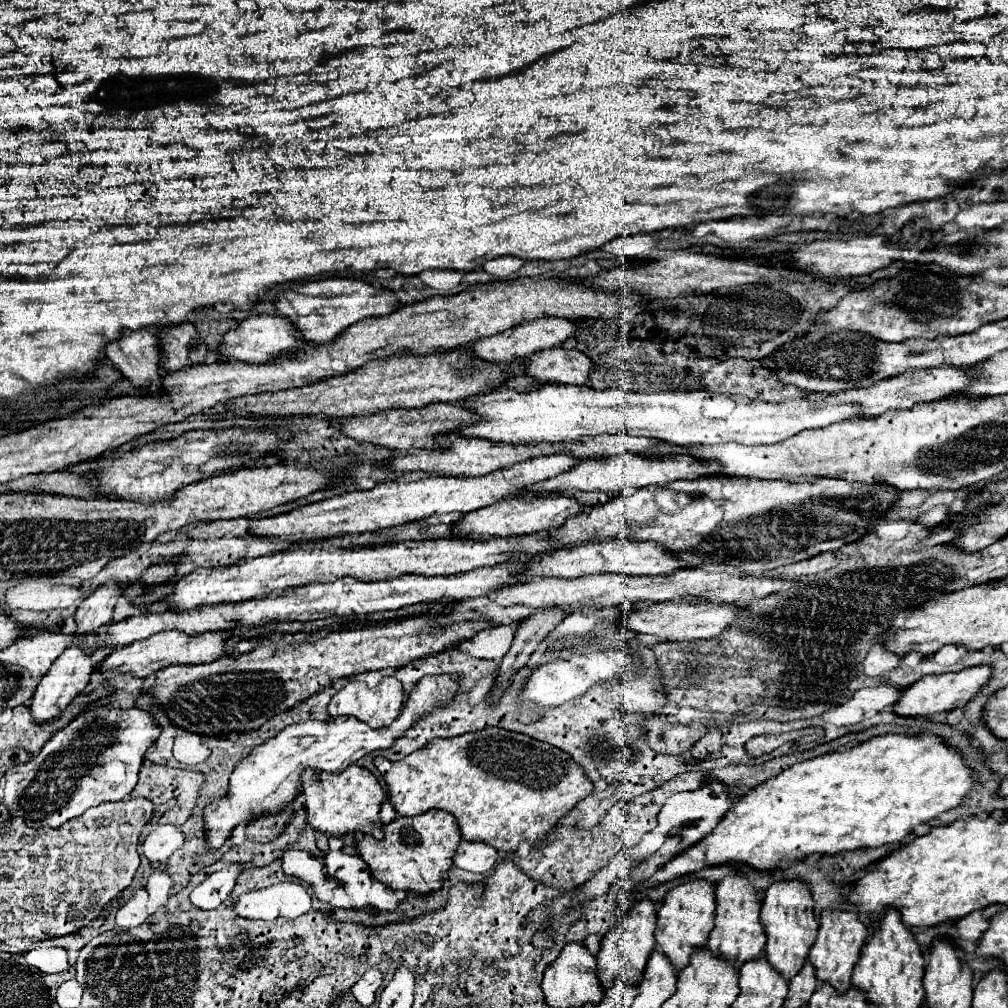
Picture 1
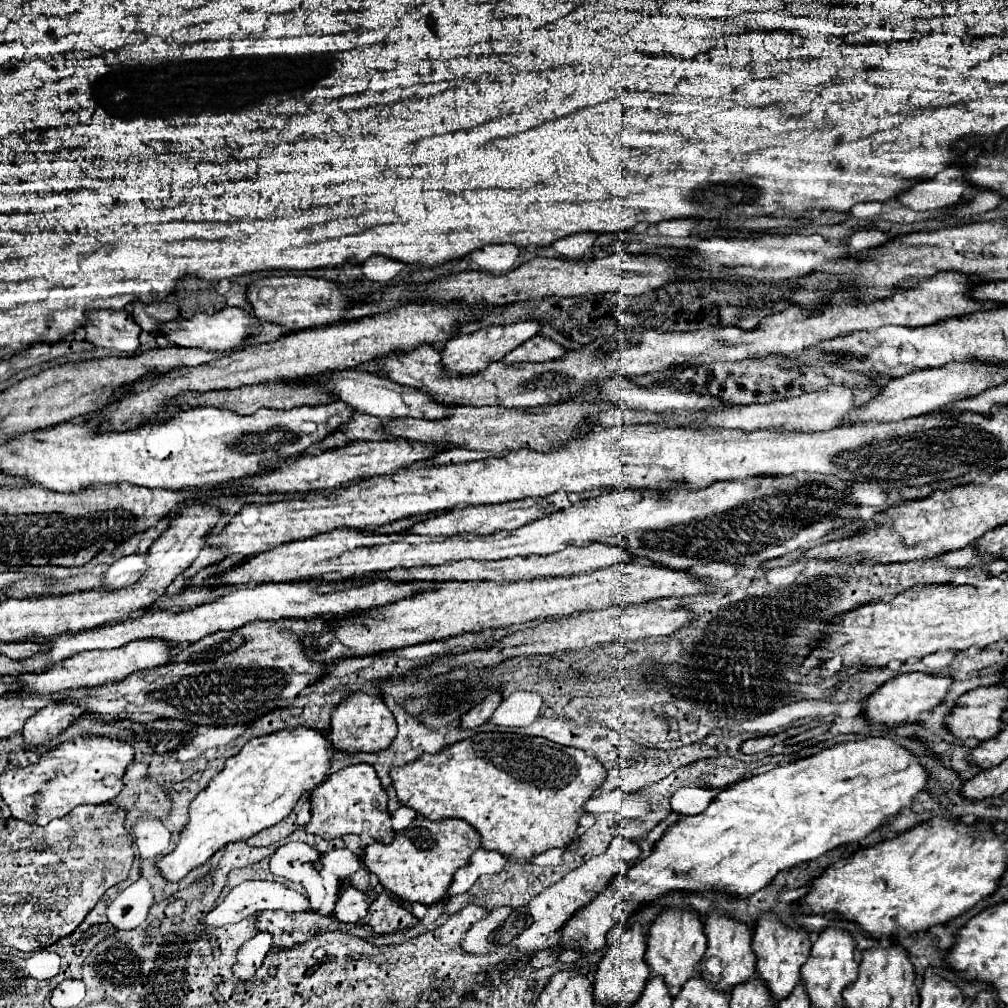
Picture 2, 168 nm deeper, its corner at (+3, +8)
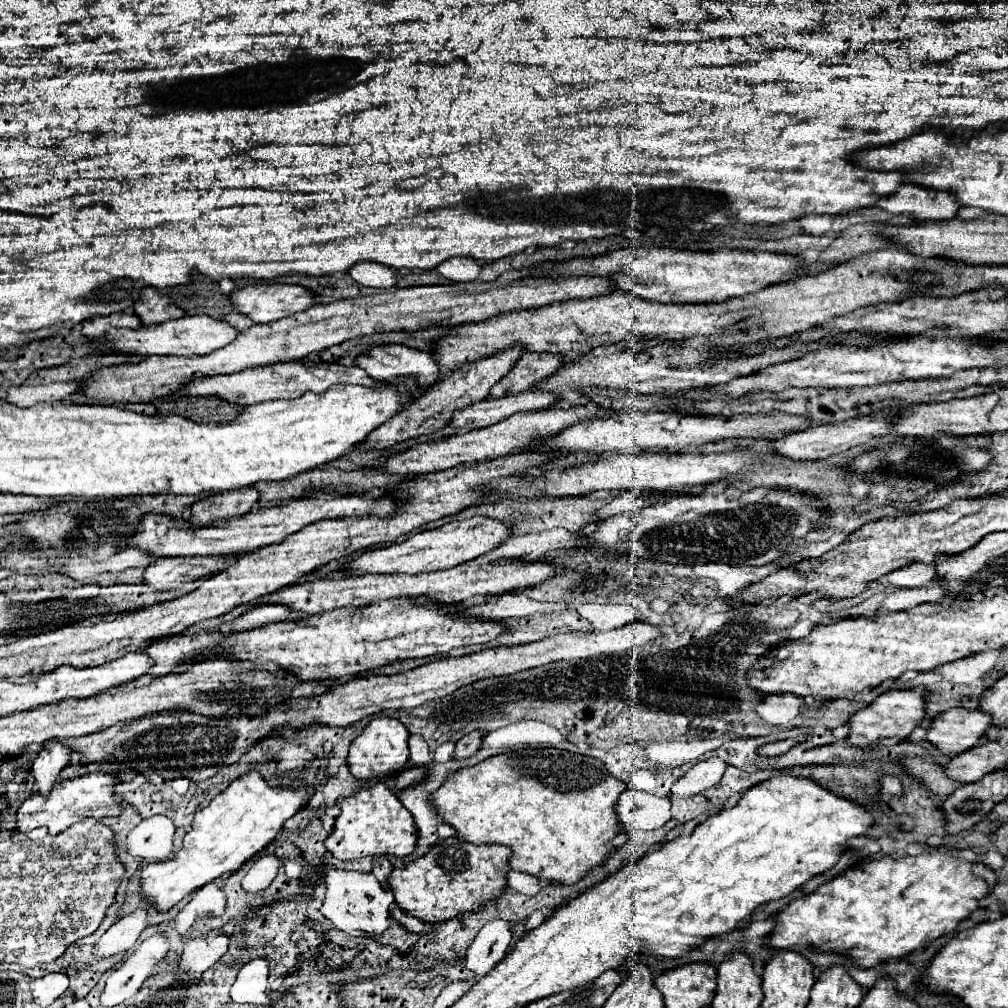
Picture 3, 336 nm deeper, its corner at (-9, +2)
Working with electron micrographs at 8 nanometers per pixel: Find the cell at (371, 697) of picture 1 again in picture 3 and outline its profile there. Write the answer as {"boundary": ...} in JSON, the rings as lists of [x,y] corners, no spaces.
{"boundary":[[[376,716],[372,722],[364,728],[364,732],[352,742],[350,756],[348,756],[348,768],[358,780],[372,780],[388,774],[398,774],[408,764],[408,736],[410,732],[406,726],[396,718]]]}

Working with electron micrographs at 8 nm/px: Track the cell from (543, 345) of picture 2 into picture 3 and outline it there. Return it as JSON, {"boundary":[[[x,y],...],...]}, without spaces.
{"boundary":[[[526,352],[516,360],[514,368],[500,382],[492,386],[490,398],[502,398],[508,394],[524,392],[536,386],[538,382],[542,382],[542,378],[548,378],[550,374],[554,374],[560,366],[562,366],[562,360],[554,354]]]}

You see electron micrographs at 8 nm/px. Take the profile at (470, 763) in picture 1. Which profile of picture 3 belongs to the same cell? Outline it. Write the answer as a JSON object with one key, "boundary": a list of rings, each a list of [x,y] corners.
{"boundary":[[[542,748],[492,756],[478,766],[452,774],[446,784],[434,792],[432,804],[444,822],[454,826],[458,836],[466,842],[510,846],[510,868],[514,872],[532,874],[548,882],[576,884],[588,874],[588,870],[600,866],[616,852],[612,840],[622,832],[616,816],[616,800],[626,788],[628,784],[616,780],[596,758],[558,748]]]}

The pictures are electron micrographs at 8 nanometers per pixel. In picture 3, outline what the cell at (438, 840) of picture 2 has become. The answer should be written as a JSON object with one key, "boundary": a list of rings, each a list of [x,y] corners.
{"boundary":[[[448,838],[444,842],[438,842],[426,856],[414,860],[414,862],[408,862],[400,870],[394,870],[388,878],[388,884],[390,884],[390,890],[394,892],[396,904],[402,910],[406,910],[408,914],[412,914],[414,918],[418,918],[422,922],[430,922],[430,924],[446,922],[456,916],[468,914],[468,912],[478,912],[482,904],[498,898],[498,894],[502,894],[502,890],[506,888],[506,874],[510,870],[510,866],[508,866],[510,854],[512,854],[512,850],[506,846],[498,846],[498,844],[478,846],[478,844],[464,842],[460,838]]]}

